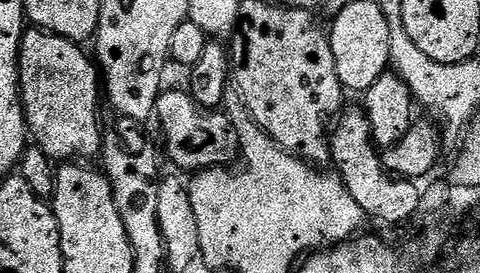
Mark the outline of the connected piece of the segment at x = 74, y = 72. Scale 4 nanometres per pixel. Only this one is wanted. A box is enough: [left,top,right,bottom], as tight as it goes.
[19,26,104,162]

